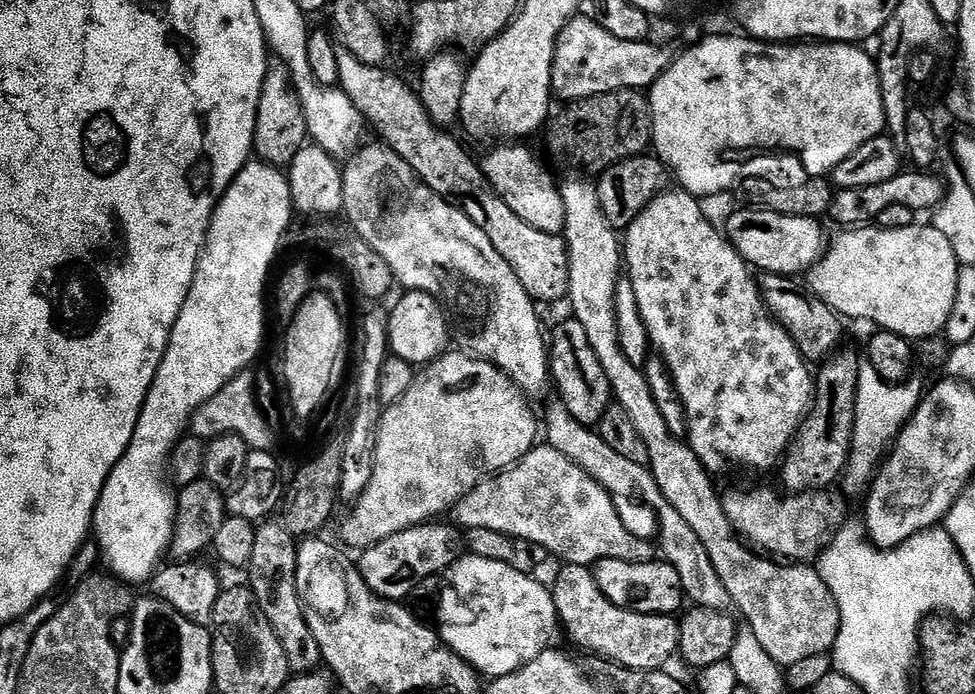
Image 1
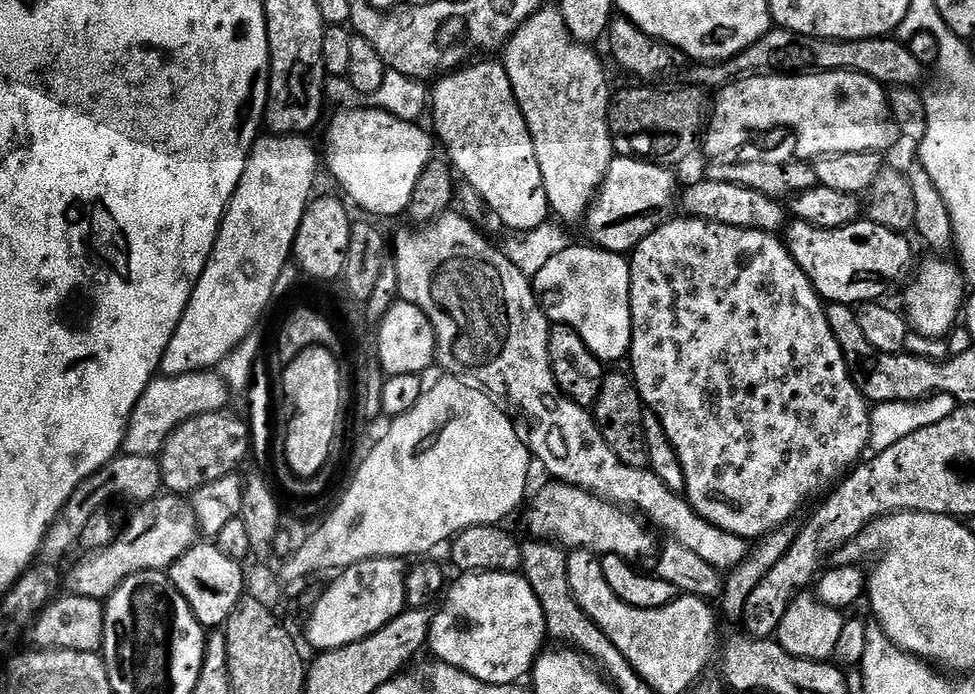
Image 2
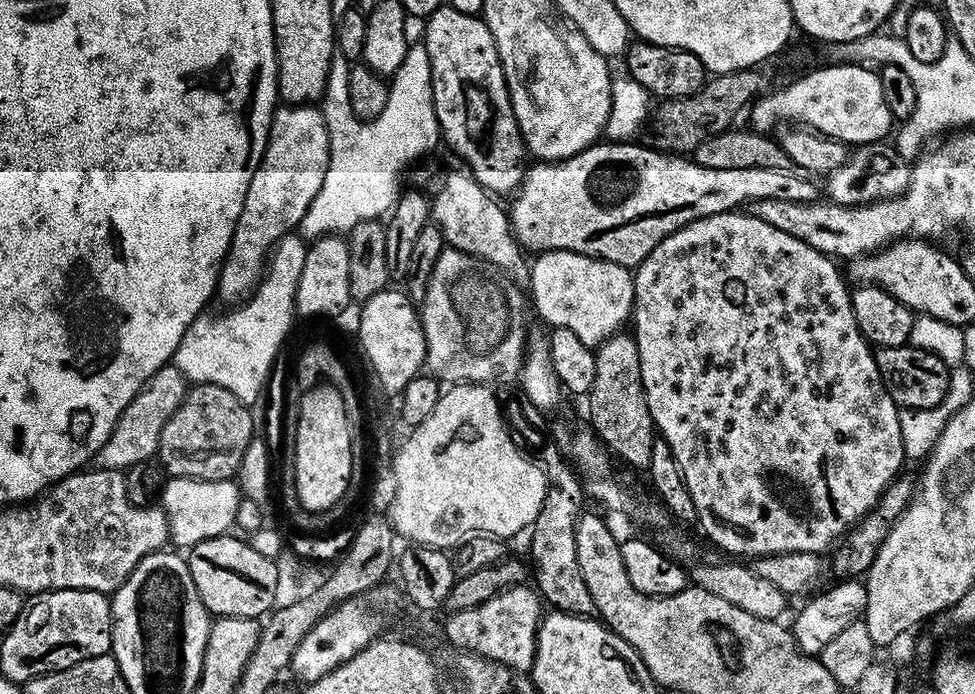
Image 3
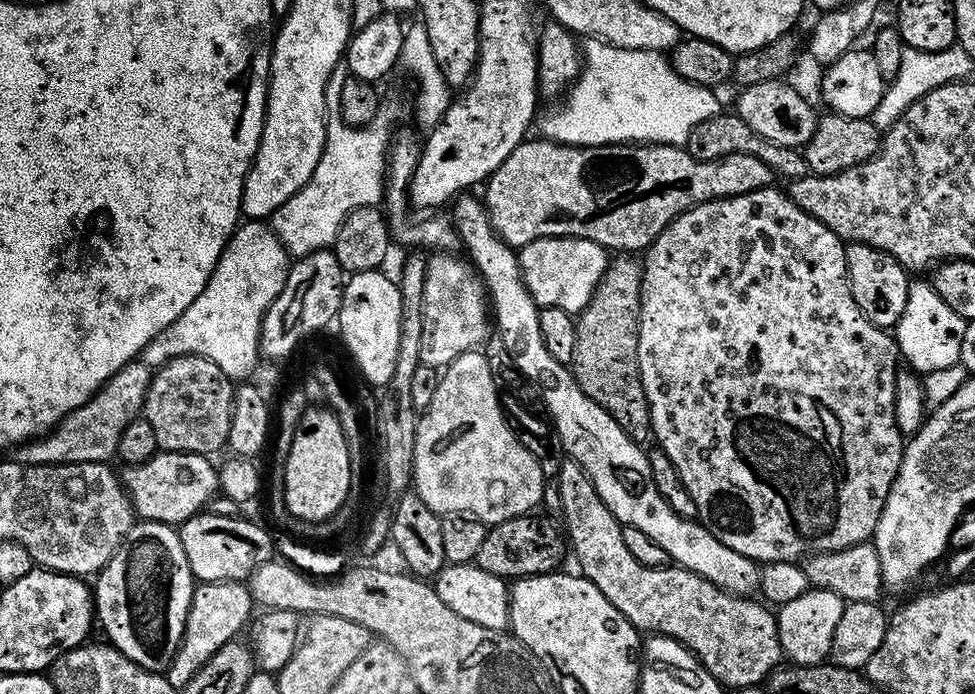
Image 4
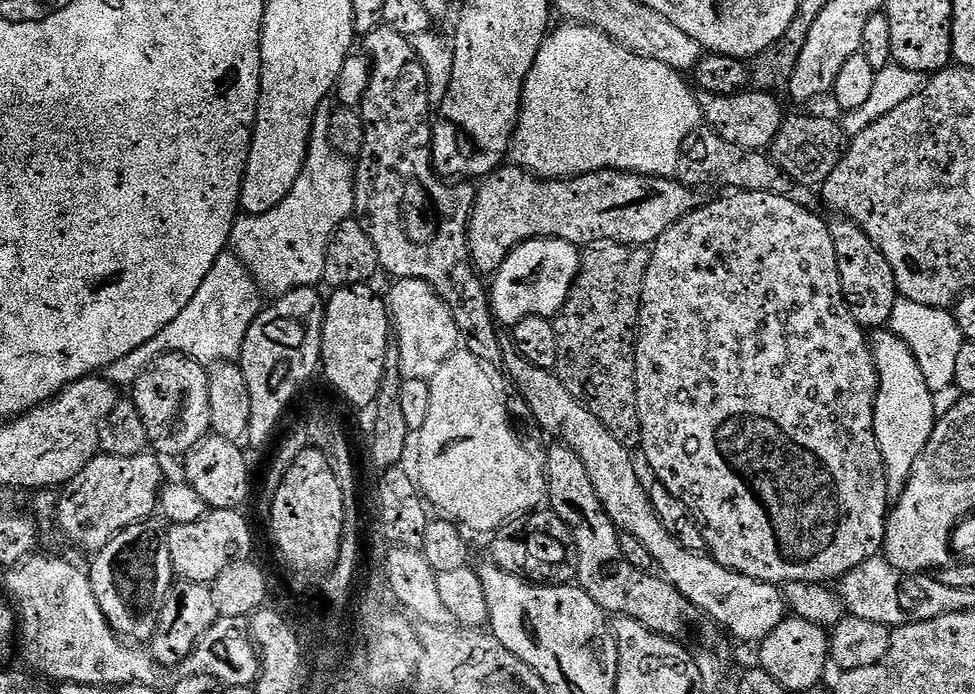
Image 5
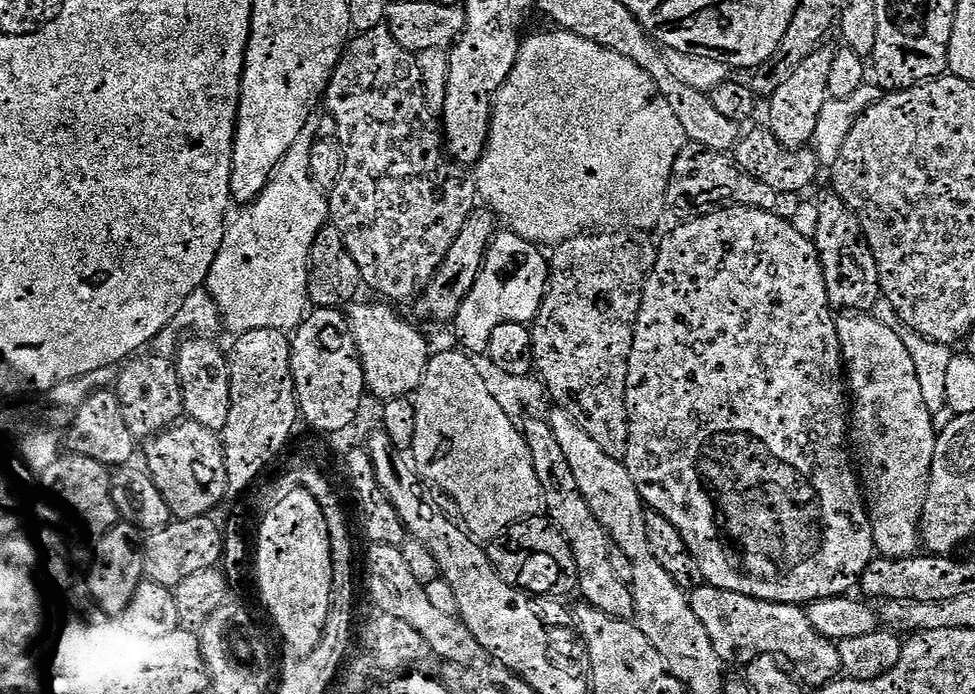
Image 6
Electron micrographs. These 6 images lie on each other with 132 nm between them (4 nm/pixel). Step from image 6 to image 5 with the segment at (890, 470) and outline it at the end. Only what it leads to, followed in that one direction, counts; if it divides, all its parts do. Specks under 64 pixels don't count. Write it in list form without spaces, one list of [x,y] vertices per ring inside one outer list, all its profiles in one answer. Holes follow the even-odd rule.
[[[891,330],[873,331],[870,336],[870,347],[880,383],[880,389],[876,395],[874,426],[872,427],[876,431],[876,441],[880,447],[880,453],[886,458],[908,456],[909,461],[917,460],[922,454],[922,450],[926,450],[926,442],[930,442],[932,431],[936,428],[938,417],[932,401],[933,392],[930,390],[930,386],[926,386],[926,378],[922,378],[922,370],[918,367],[918,358],[914,358],[910,346],[906,346],[906,342],[902,342],[902,338],[898,338]]]

